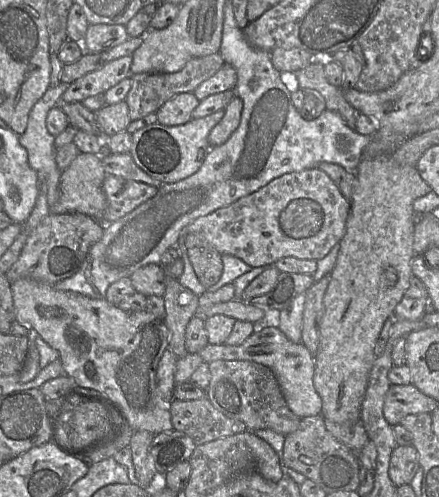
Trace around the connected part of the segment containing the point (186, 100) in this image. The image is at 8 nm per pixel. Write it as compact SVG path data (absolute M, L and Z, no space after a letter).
M180 93L165 102L155 113L158 123L165 126L178 126L193 118L193 111L200 100L193 93Z

